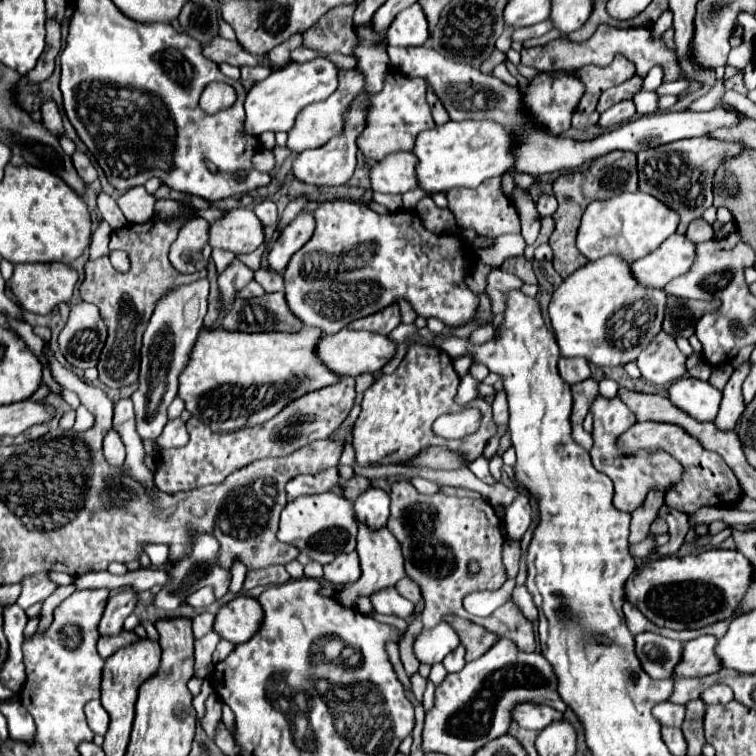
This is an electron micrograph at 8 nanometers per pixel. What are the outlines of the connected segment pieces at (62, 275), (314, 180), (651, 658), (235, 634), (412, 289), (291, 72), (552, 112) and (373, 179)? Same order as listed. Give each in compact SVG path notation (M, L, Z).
M24 263L24 265L16 265L14 267L14 275L8 281L8 295L14 297L14 301L30 313L38 313L38 315L48 315L56 305L68 301L72 297L72 291L76 287L78 281L78 273L68 267L68 265L60 265L60 263Z
M356 97L350 111L346 113L346 129L340 137L330 139L326 145L312 149L312 151L304 151L300 153L294 163L292 163L292 173L298 181L314 185L314 187L338 187L350 181L350 177L354 175L354 167L356 167L356 137L358 133L364 129L364 121L366 121L366 109L368 109L368 101L364 97Z
M640 633L634 637L636 657L642 663L642 669L652 679L668 679L676 661L680 659L680 641L660 637L656 633Z
M236 595L232 601L220 605L218 613L216 613L216 621L214 621L214 631L224 639L224 641L230 641L234 645L238 643L244 643L248 641L256 629L260 629L260 617L264 613L260 613L260 603L248 595Z
M328 201L322 203L314 215L316 231L312 239L292 255L284 271L288 307L304 321L304 325L318 327L326 335L332 335L352 321L378 313L400 299L406 299L418 317L436 317L452 329L464 327L476 319L480 299L464 281L476 263L476 253L458 235L436 235L428 231L416 211L380 215L358 201Z
M316 59L316 61L306 61L306 63L288 63L286 67L272 71L264 81L258 81L252 85L252 89L246 95L244 109L246 109L246 119L244 119L244 135L258 137L264 131L290 131L294 125L294 119L300 109L304 109L310 103L324 101L326 97L332 95L338 87L338 69L332 65L328 59Z
M538 73L532 79L532 85L528 89L522 89L522 93L524 93L524 103L528 111L538 123L546 125L552 133L564 133L570 127L570 117L578 105L578 99L584 93L584 85L576 77L570 77L570 75L550 77L548 73Z
M406 151L390 153L370 169L370 183L372 191L380 193L406 193L410 189L416 189L416 177L414 177L414 165L416 157Z

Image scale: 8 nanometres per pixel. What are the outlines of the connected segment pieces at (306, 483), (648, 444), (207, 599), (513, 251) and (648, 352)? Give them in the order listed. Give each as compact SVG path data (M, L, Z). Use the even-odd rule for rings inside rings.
M328 469L318 475L298 475L288 485L288 501L294 501L300 495L314 495L314 493L326 493L340 481L338 469Z
M658 421L636 423L634 429L630 429L620 439L620 449L622 449L622 453L634 453L636 449L664 449L684 465L682 481L678 481L664 499L664 503L668 507L674 507L682 513L694 513L696 509L700 509L704 505L734 507L734 501L738 501L742 495L738 479L734 477L732 469L724 463L724 459L720 459L718 453L704 449L700 445L700 441L690 437L690 433L686 433L680 425L658 423Z
M202 587L188 595L190 605L210 605L210 603L214 603L214 599L216 599L214 589L210 589L210 587Z
M504 235L504 237L498 237L490 249L476 249L476 253L478 253L480 261L484 261L492 267L500 267L506 257L522 255L524 247L526 247L526 243L524 243L522 235Z
M664 329L642 349L636 363L642 377L650 383L672 383L686 375L686 355L678 349L674 337L664 333Z

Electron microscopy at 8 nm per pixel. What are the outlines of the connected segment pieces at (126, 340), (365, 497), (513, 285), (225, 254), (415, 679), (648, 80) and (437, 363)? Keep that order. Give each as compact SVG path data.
M154 217L152 221L144 225L126 225L122 229L116 229L110 239L110 249L122 249L130 255L132 267L128 273L118 273L108 257L100 257L94 261L88 261L84 267L84 281L80 283L80 297L82 301L94 303L100 309L100 317L104 319L108 327L108 341L102 349L100 361L98 361L98 373L100 381L106 387L128 387L136 383L138 369L140 369L140 337L148 325L148 317L152 315L154 303L158 301L160 293L164 289L170 289L178 283L188 283L194 277L192 275L180 275L168 261L168 247L172 243L172 237L178 235L180 227L188 221L188 217Z
M370 487L354 501L354 511L360 523L364 523L368 529L376 531L386 527L390 517L390 497L386 491L378 487Z
M492 269L492 273L488 275L488 287L486 287L486 293L492 299L492 311L502 313L506 309L508 293L512 289L520 289L520 287L522 287L522 281L518 277L514 277L512 273Z
M214 248L211 253L211 258L215 262L216 271L219 275L234 260L235 255L230 251Z
M416 671L416 673L410 675L410 683L412 683L412 691L414 691L416 699L422 699L422 693L426 689L426 679Z
M652 67L650 73L644 77L644 91L656 91L662 85L662 69L660 67Z
M412 345L400 367L392 375L380 375L364 393L362 413L356 419L352 431L352 445L356 451L354 463L358 467L404 465L410 463L420 449L426 449L430 445L442 445L450 451L458 451L466 457L468 463L478 459L490 437L496 433L496 423L492 421L492 409L488 403L478 401L482 425L476 433L448 441L432 431L432 423L436 421L436 417L440 417L442 413L462 411L462 407L454 401L458 383L460 377L456 375L452 357L448 357L448 353L430 345Z

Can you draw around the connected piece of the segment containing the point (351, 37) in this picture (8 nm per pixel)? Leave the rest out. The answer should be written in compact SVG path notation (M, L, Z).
M355 2L330 9L316 25L304 33L304 45L322 49L324 53L328 51L350 55L358 45L352 21L356 7Z

